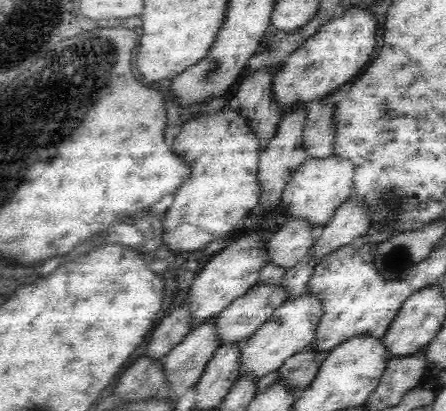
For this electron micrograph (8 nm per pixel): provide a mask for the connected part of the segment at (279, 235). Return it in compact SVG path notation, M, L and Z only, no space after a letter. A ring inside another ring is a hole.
M304 219L288 221L275 231L265 244L265 249L268 250L268 261L286 269L297 265L301 259L312 252L313 244L321 228L313 226Z

